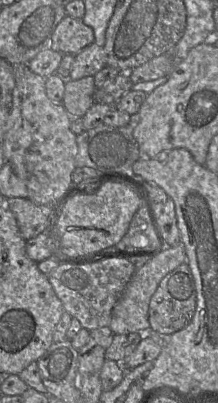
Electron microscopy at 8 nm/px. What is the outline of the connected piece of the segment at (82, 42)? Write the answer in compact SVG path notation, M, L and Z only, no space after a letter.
M65 16L57 25L51 42L51 49L62 54L77 54L95 42L93 29L81 19Z

